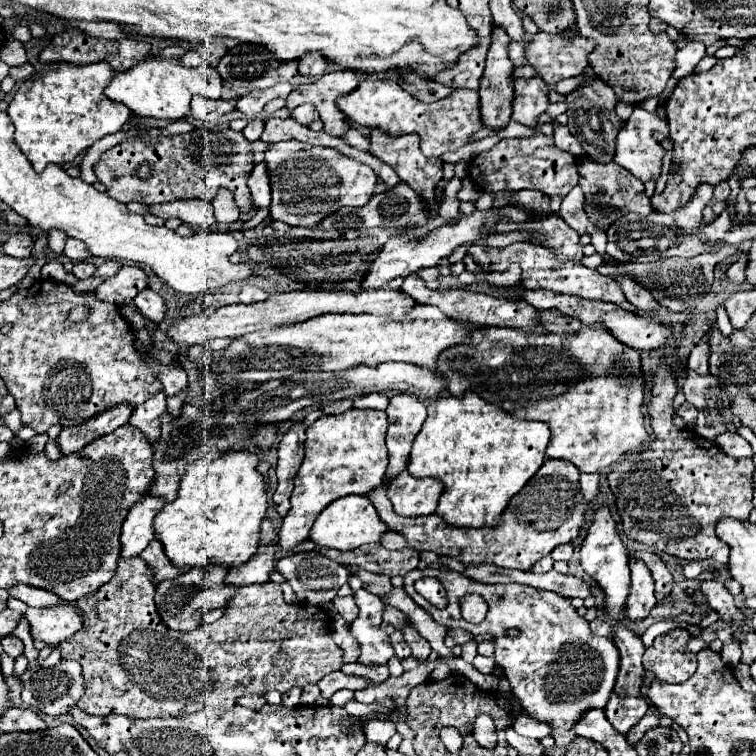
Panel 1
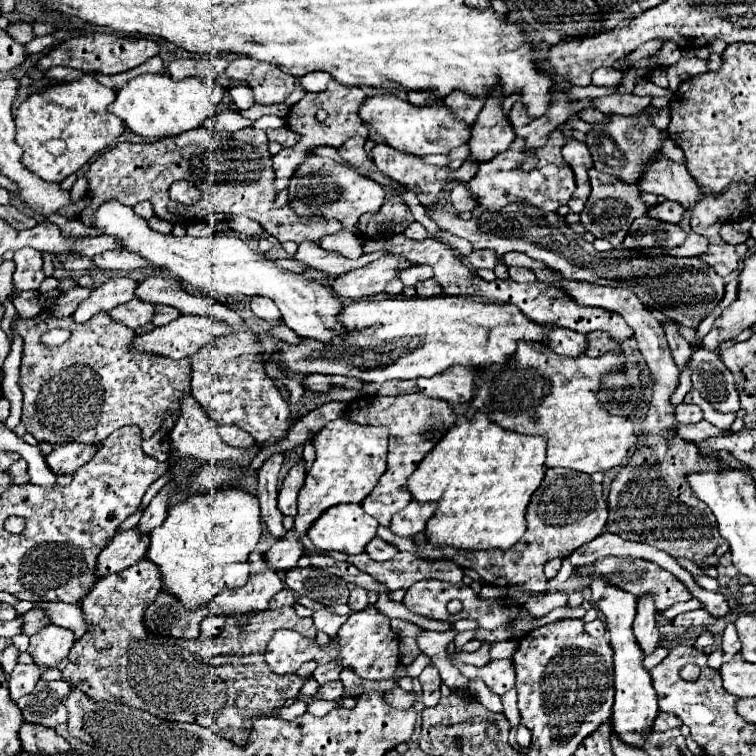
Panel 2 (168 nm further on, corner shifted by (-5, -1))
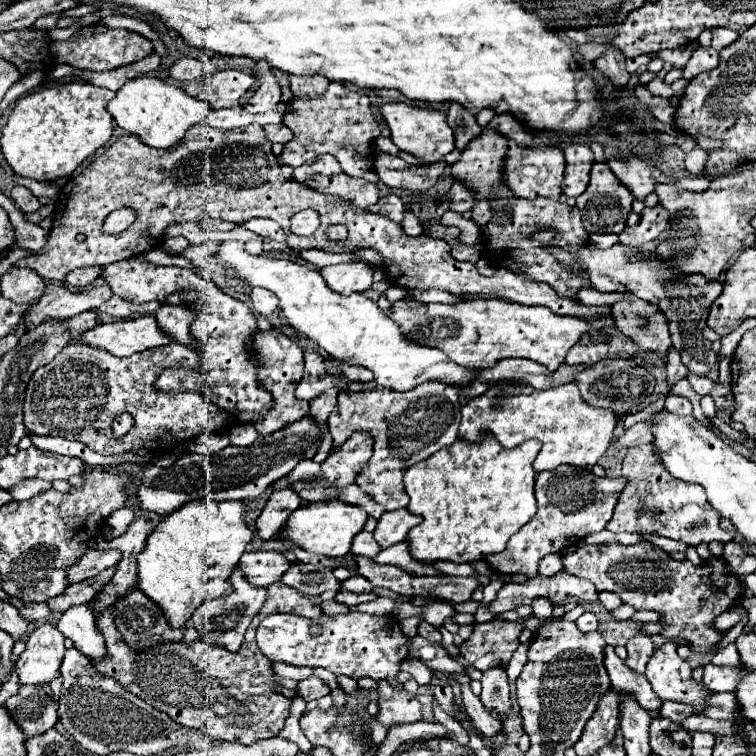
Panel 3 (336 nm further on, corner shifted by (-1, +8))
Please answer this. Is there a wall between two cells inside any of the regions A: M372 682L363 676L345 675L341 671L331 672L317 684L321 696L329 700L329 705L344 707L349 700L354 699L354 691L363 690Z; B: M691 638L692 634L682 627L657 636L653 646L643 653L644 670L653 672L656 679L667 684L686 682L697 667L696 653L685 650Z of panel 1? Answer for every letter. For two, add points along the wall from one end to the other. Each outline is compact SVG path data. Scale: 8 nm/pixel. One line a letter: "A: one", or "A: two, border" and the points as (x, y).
A: two, border (353, 691), (347, 688), (338, 689), (330, 699)
B: one

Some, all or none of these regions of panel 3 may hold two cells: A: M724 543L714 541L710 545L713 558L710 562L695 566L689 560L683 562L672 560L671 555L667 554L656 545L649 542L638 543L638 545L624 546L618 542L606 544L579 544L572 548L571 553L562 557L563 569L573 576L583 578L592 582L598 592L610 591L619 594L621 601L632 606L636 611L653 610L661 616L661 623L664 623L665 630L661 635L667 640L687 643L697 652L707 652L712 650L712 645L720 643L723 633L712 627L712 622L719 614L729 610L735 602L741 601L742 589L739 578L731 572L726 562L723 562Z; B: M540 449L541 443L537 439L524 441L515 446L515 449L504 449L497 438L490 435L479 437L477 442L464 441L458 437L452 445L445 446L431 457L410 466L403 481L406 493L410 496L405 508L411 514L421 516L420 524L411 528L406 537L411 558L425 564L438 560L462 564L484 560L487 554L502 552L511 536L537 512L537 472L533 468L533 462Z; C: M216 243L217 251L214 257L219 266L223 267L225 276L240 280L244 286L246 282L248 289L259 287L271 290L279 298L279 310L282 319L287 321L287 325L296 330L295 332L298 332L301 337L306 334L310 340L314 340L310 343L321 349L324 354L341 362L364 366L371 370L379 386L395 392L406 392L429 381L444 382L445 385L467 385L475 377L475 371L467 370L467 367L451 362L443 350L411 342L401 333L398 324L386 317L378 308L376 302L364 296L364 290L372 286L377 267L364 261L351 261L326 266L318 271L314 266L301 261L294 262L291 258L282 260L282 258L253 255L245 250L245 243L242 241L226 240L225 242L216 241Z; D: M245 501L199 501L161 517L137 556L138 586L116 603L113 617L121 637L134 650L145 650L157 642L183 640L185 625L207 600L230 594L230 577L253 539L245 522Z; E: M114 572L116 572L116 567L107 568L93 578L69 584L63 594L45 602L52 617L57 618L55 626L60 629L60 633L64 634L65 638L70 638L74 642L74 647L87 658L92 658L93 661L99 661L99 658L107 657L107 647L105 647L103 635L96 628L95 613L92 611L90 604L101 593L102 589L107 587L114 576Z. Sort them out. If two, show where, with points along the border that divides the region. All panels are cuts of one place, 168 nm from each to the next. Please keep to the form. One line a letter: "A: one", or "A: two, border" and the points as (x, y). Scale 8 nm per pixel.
A: one
B: one
C: two, border (318, 271), (327, 285), (335, 291), (343, 294), (356, 291), (362, 293)
D: two, border (138, 589), (162, 610), (163, 615), (173, 626), (184, 627)
E: two, border (89, 604), (72, 605), (58, 618)

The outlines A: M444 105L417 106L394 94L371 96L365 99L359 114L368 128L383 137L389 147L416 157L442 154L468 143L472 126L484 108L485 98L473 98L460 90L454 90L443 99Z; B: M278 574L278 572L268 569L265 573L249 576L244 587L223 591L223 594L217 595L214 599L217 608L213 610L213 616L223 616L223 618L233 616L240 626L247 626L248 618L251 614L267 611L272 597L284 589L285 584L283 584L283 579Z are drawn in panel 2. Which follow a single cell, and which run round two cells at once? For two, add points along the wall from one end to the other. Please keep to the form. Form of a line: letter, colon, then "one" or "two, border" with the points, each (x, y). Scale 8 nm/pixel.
A: two, border (444, 103), (451, 115), (469, 129)
B: one

